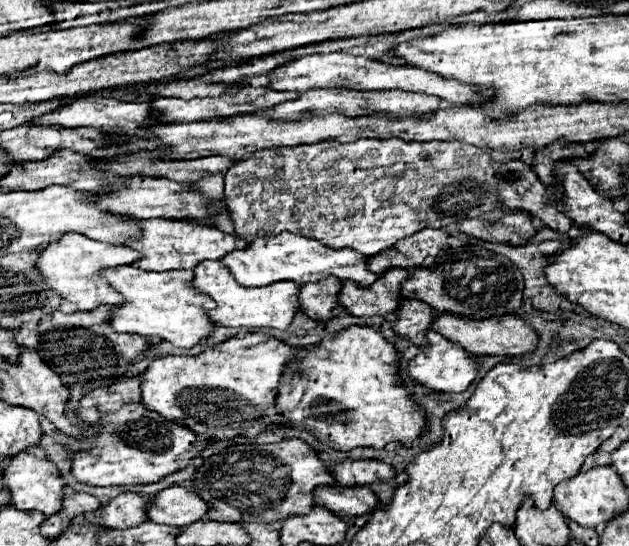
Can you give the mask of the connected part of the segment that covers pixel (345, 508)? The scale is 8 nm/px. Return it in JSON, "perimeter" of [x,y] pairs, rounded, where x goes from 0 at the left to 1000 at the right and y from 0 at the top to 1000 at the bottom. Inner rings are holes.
{"perimeter":[[[509,890],[499,897],[502,923],[534,938],[547,956],[598,934],[601,908],[585,890]]]}

